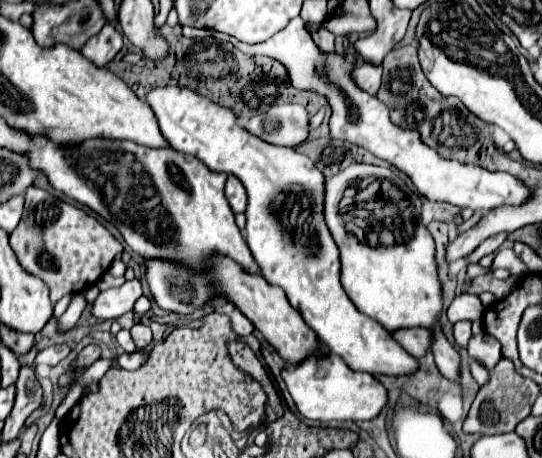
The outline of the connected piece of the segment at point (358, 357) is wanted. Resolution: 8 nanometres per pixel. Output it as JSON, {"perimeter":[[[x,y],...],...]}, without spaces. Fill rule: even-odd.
{"perimeter":[[[164,85],[154,87],[146,93],[144,101],[152,107],[160,131],[168,145],[176,151],[196,155],[210,171],[224,171],[234,177],[238,177],[248,193],[248,209],[246,209],[246,243],[252,251],[254,261],[258,263],[262,277],[284,289],[290,305],[300,311],[306,325],[322,339],[322,343],[336,355],[340,355],[348,367],[368,371],[370,375],[406,375],[416,371],[418,363],[412,355],[404,353],[396,341],[392,341],[392,335],[374,319],[360,313],[348,295],[344,293],[340,285],[340,259],[336,243],[332,241],[332,235],[328,233],[328,227],[324,225],[322,215],[322,203],[324,203],[324,175],[312,165],[312,161],[298,153],[292,147],[276,147],[270,143],[264,143],[256,135],[248,133],[240,123],[232,109],[222,107],[218,103],[212,103],[198,93],[176,87],[176,85]],[[282,187],[288,189],[288,197],[294,197],[294,203],[300,205],[300,211],[288,211],[284,209],[288,203],[282,203]]]}

